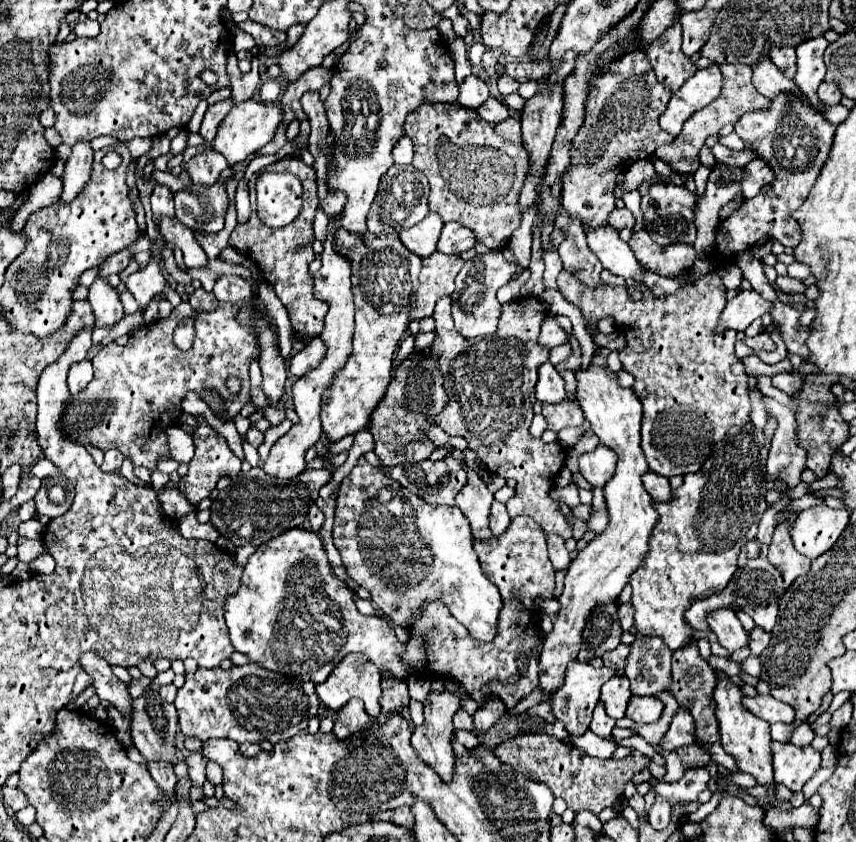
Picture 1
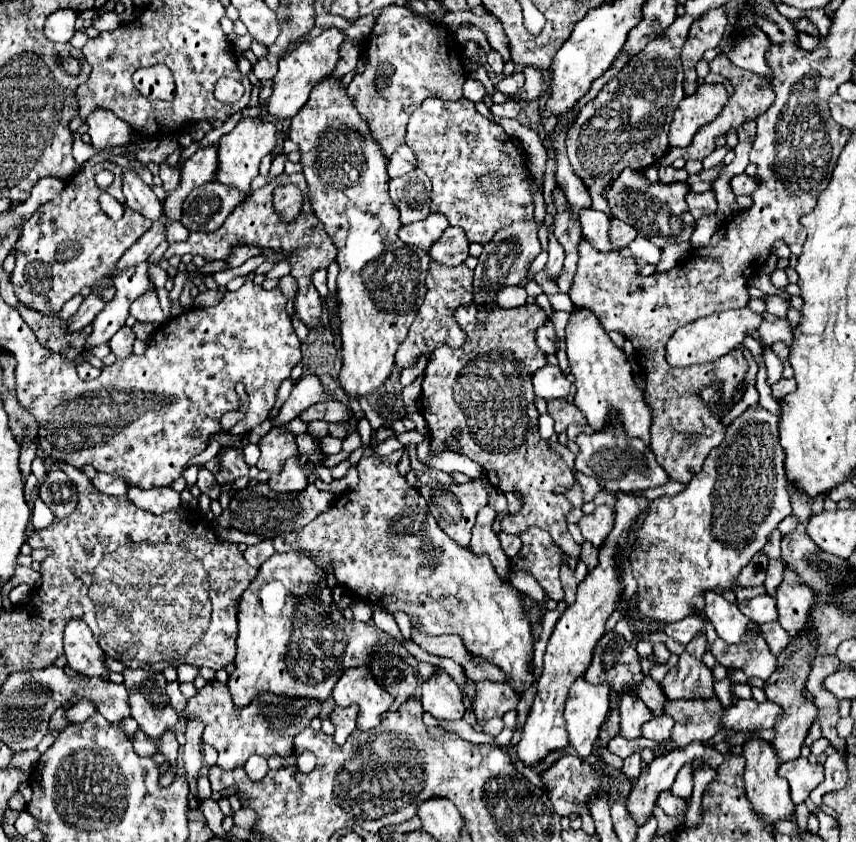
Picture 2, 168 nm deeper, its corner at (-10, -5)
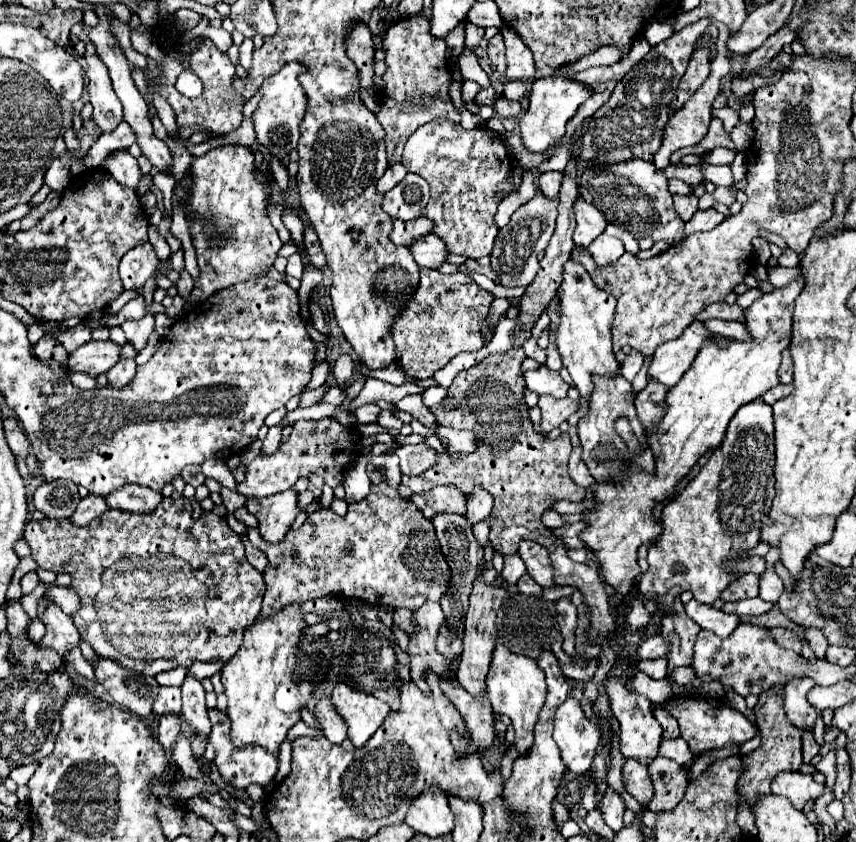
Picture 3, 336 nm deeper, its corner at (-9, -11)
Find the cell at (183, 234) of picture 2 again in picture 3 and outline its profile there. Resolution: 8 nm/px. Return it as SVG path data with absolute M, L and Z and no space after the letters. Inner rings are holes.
M116 150L116 152L108 154L102 162L102 168L108 170L120 184L134 188L134 190L138 188L142 174L140 174L136 158L128 150Z

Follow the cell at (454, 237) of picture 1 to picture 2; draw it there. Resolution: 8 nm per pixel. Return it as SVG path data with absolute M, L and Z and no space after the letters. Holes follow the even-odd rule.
M449 226L445 234L429 248L427 254L445 266L459 266L469 258L467 234L459 228Z

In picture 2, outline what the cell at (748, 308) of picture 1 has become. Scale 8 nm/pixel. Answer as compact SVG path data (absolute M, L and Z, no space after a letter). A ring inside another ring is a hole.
M739 308L739 310L727 310L721 314L713 314L713 316L705 316L699 318L697 322L691 322L689 326L683 326L681 330L677 330L671 340L667 342L667 362L671 366L691 366L691 364L705 364L711 362L723 354L727 354L729 350L741 346L741 342L747 338L749 332L757 330L759 324L763 322L763 316L753 312L751 308Z

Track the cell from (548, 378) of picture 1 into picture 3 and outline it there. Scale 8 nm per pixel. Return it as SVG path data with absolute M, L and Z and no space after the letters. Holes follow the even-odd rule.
M546 366L524 372L524 380L526 386L536 394L550 394L554 398L564 398L568 394L568 384L560 378L560 372L548 370Z

